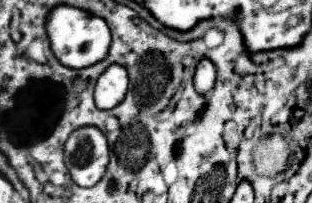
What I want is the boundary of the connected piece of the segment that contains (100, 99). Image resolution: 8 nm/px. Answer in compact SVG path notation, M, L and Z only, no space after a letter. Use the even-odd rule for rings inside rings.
M111 65L97 81L95 87L95 103L99 109L117 107L129 87L129 77L123 65Z

